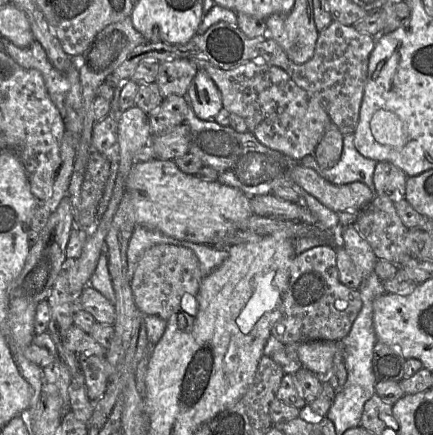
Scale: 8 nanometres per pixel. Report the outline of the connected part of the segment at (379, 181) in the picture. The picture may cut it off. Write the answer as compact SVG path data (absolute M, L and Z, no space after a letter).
M377 161L373 172L376 195L397 202L405 197L407 175L386 161Z

